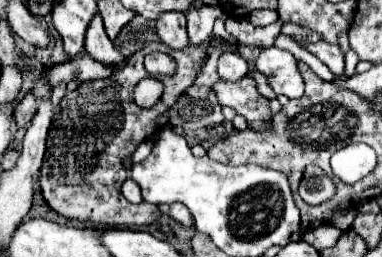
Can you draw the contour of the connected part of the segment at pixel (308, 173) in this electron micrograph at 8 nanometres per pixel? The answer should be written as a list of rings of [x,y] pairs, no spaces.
[[[306,166],[302,182],[300,182],[300,196],[306,204],[318,206],[324,200],[330,200],[336,192],[334,182],[322,172],[318,166]]]

